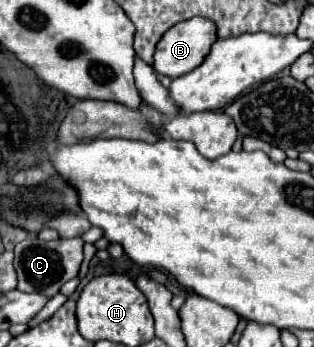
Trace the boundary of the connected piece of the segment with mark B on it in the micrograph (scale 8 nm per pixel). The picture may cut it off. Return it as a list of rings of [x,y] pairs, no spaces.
[[[197,16],[187,22],[179,22],[179,26],[167,30],[167,34],[163,34],[163,38],[159,40],[153,68],[169,78],[191,72],[201,66],[215,40],[215,22],[211,22],[209,18]]]

